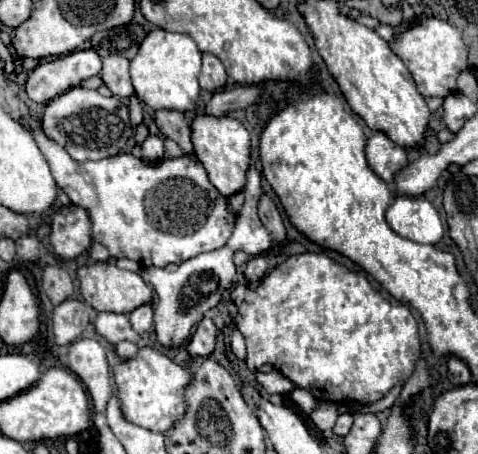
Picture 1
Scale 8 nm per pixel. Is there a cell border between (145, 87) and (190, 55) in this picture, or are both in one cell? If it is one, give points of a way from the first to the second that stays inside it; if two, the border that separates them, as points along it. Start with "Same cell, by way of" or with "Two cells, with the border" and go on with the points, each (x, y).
Same cell, by way of (172, 65)

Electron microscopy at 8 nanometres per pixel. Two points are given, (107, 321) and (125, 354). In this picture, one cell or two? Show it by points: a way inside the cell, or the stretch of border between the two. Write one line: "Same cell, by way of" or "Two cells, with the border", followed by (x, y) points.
Two cells, with the border (113, 347), (123, 341), (130, 341), (140, 344)

